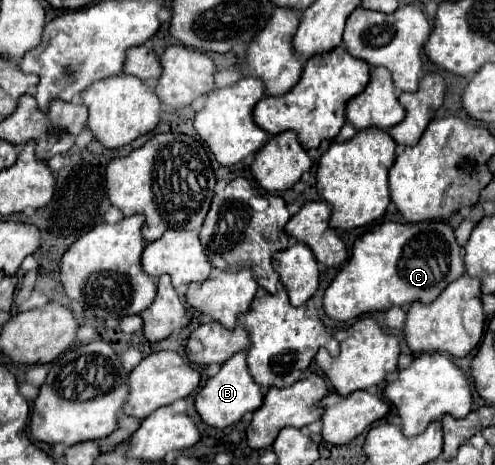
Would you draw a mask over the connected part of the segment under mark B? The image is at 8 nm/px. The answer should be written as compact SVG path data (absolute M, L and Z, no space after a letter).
M237 352L199 390L199 394L195 396L195 410L199 412L199 416L205 424L215 426L215 428L227 428L227 426L239 422L245 412L255 412L261 406L261 402L263 402L263 394L247 370L245 354Z

